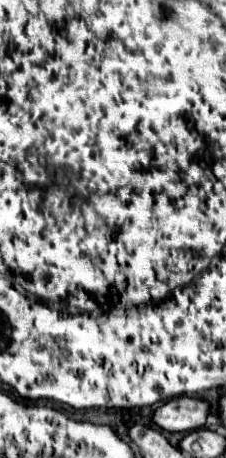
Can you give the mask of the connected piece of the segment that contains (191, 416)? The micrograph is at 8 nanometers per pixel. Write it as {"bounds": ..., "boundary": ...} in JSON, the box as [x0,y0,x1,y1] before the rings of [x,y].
{"bounds":[153,397,209,431],"boundary":[[[177,397],[161,405],[155,411],[153,421],[165,431],[195,431],[205,427],[209,415],[209,401],[199,397]]]}

